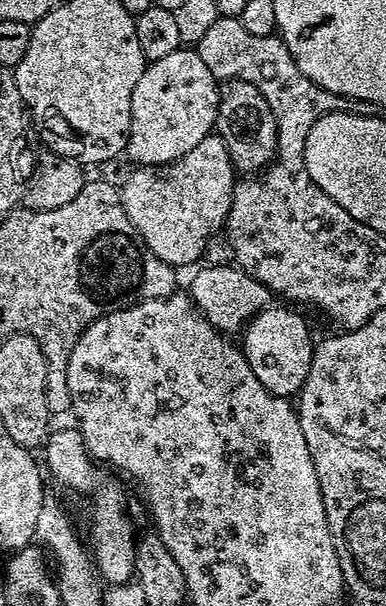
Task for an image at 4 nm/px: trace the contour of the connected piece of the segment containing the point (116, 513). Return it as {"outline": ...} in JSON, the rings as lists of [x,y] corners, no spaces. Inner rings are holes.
{"outline":[[[74,426],[71,427],[63,427],[58,431],[58,429],[52,430],[50,434],[48,434],[47,441],[45,444],[45,452],[47,451],[47,467],[46,470],[49,472],[51,470],[51,475],[55,479],[60,479],[61,482],[64,483],[67,487],[76,487],[79,491],[84,491],[85,494],[91,495],[91,543],[89,541],[89,551],[90,554],[93,556],[93,563],[94,566],[97,568],[98,574],[100,576],[103,575],[108,580],[106,581],[108,584],[111,585],[127,585],[132,582],[133,576],[135,575],[135,544],[137,542],[137,530],[135,531],[135,527],[131,524],[131,515],[127,512],[127,495],[125,492],[119,488],[119,483],[115,479],[110,479],[107,475],[102,475],[101,472],[98,471],[95,466],[97,466],[96,460],[92,458],[87,450],[87,442],[83,440],[83,434],[78,431]]]}

